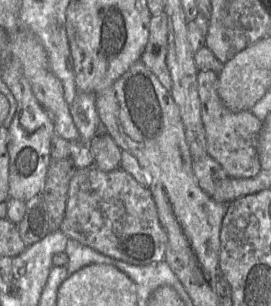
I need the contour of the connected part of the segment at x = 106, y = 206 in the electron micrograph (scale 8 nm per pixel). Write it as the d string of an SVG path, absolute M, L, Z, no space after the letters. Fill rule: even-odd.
M95 165L76 169L69 189L64 218L60 231L69 239L96 250L97 252L133 265L149 265L164 260L167 234L160 223L157 206L150 189L138 183L122 168L105 172Z

